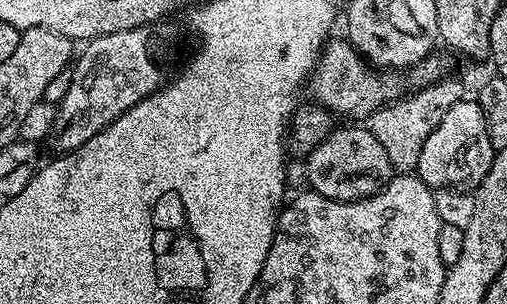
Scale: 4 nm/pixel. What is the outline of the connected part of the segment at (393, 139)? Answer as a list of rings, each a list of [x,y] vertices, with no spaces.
[[[442,76],[430,86],[402,93],[394,102],[379,107],[375,113],[369,115],[367,128],[387,152],[387,160],[393,165],[394,171],[413,172],[419,164],[419,152],[423,152],[423,143],[427,136],[431,136],[431,132],[439,128],[439,120],[443,120],[445,113],[451,109],[451,104],[459,104],[465,97],[465,86],[459,79]]]

